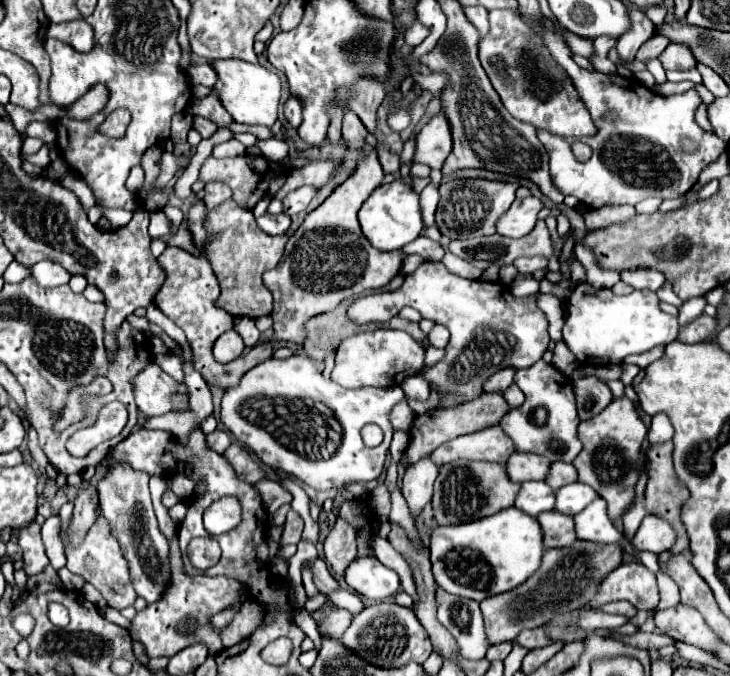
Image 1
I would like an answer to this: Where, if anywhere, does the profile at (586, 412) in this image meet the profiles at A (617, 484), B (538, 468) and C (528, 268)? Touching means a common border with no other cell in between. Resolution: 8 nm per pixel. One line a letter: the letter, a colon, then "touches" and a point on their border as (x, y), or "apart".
A: touches (598, 413)
B: apart
C: apart

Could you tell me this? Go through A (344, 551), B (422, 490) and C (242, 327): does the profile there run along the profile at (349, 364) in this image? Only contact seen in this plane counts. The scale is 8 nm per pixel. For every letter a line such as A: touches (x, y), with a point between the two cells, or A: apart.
A: apart
B: apart
C: apart

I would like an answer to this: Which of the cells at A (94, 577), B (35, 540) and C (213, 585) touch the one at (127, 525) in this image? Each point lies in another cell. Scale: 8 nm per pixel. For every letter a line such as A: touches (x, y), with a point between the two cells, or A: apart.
A: touches (122, 554)
B: apart
C: touches (169, 573)

